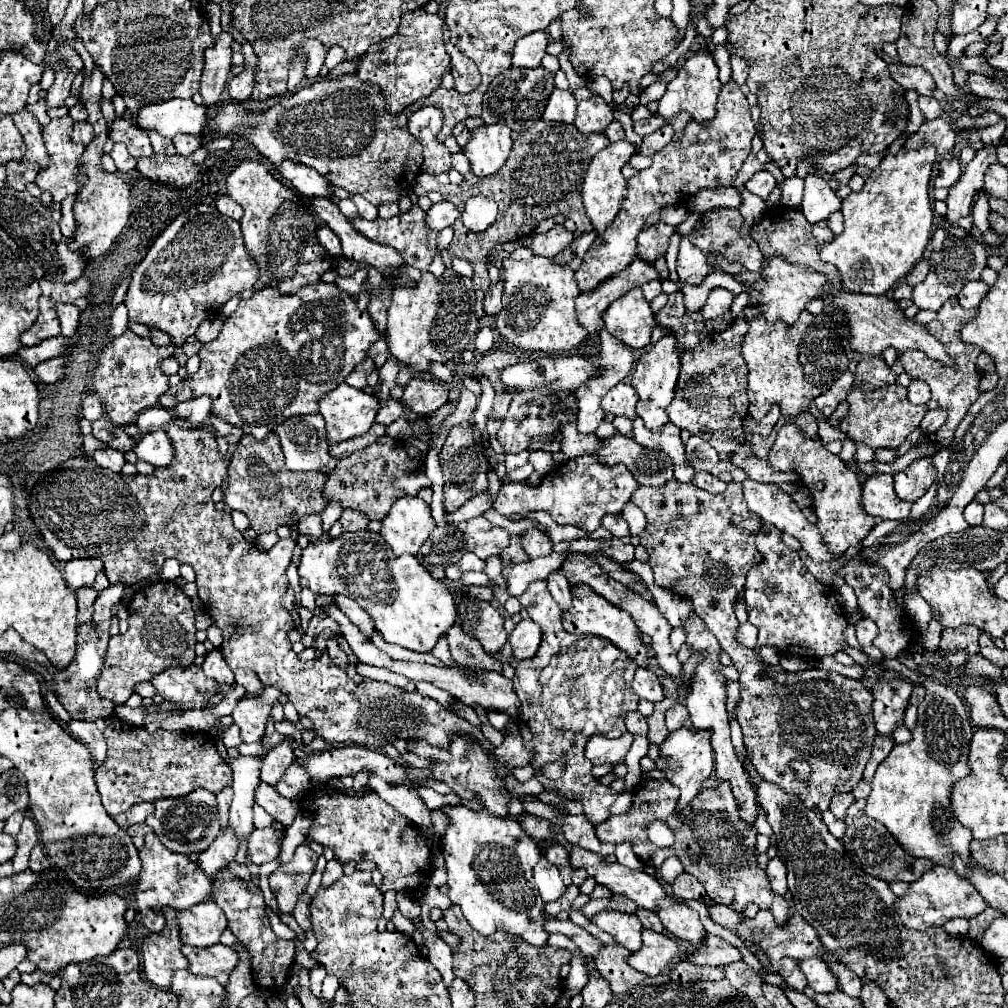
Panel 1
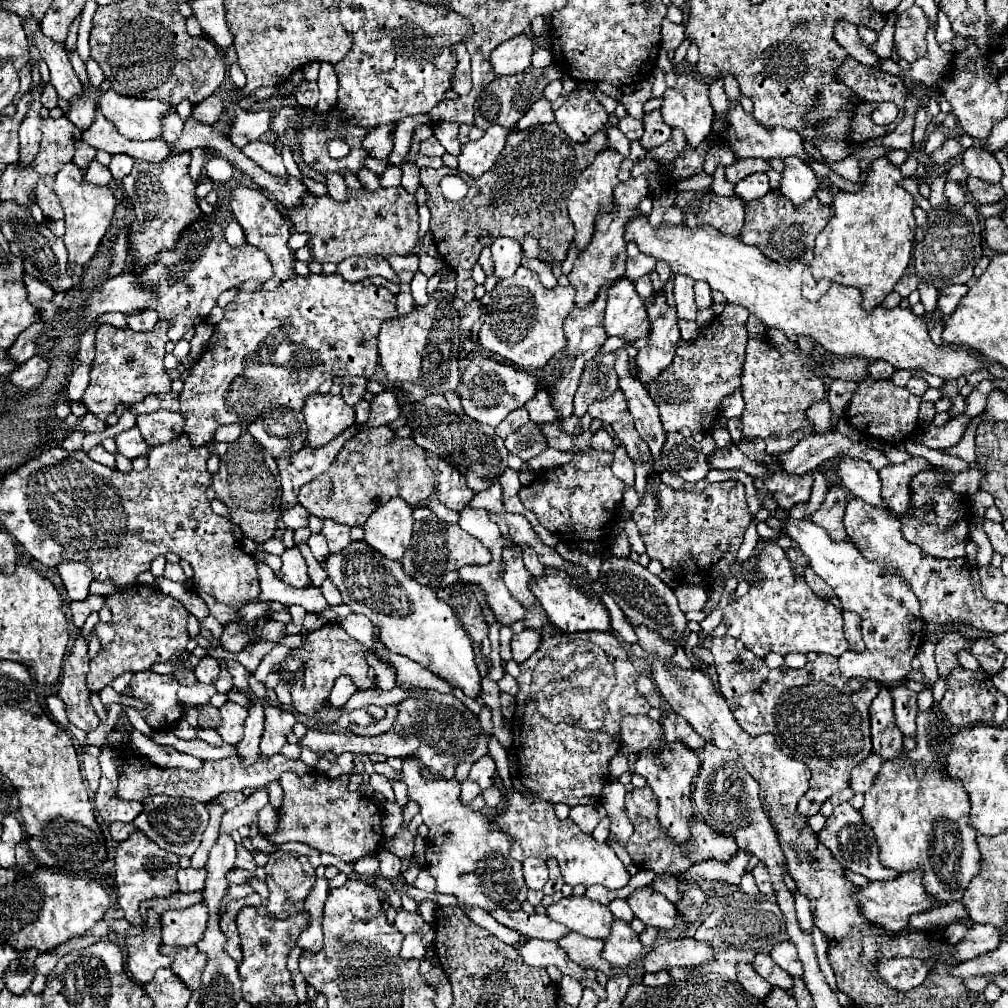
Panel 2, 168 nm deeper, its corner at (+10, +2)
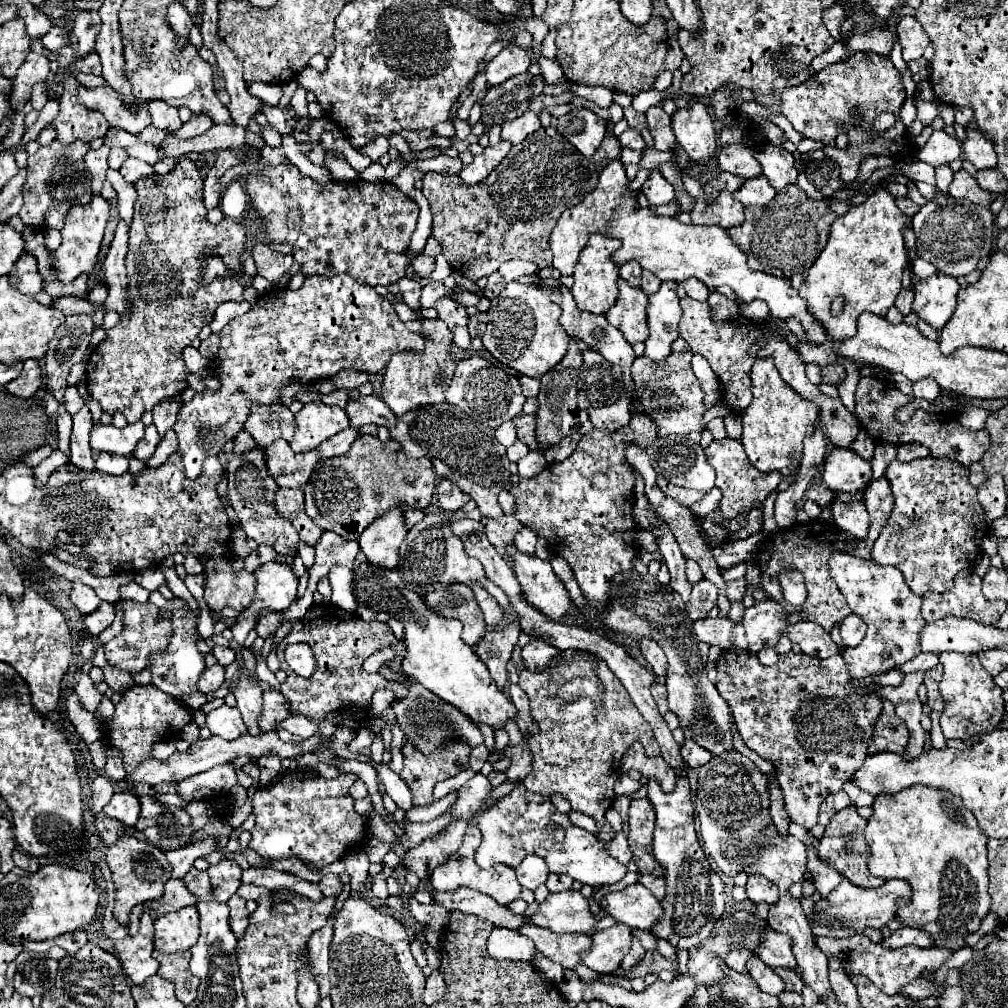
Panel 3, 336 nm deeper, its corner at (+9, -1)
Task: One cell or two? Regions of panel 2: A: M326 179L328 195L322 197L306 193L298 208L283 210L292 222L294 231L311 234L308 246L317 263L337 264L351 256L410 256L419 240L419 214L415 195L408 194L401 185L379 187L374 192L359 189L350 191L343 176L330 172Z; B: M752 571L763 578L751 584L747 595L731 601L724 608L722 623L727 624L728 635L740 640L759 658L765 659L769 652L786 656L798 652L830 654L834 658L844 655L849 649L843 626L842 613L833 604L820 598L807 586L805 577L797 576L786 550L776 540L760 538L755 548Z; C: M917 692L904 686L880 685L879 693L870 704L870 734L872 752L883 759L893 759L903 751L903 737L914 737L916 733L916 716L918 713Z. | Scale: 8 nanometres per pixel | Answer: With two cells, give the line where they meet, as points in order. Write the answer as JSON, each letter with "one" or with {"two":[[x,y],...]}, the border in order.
{"A":{"two":[[350,191],[348,198],[341,202],[330,197],[328,194]]},"B":"one","C":{"two":[[891,686],[890,691],[895,723],[904,735]]}}

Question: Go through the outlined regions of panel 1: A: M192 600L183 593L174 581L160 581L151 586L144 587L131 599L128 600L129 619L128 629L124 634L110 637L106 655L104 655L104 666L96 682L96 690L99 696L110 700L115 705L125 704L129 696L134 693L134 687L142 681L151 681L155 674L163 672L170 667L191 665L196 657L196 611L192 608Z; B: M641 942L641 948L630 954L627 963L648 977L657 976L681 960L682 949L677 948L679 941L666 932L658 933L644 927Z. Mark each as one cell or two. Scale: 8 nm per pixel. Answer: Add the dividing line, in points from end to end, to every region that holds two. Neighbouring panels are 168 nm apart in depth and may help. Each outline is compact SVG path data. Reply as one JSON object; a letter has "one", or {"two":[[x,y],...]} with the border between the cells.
{"A":"one","B":"one"}

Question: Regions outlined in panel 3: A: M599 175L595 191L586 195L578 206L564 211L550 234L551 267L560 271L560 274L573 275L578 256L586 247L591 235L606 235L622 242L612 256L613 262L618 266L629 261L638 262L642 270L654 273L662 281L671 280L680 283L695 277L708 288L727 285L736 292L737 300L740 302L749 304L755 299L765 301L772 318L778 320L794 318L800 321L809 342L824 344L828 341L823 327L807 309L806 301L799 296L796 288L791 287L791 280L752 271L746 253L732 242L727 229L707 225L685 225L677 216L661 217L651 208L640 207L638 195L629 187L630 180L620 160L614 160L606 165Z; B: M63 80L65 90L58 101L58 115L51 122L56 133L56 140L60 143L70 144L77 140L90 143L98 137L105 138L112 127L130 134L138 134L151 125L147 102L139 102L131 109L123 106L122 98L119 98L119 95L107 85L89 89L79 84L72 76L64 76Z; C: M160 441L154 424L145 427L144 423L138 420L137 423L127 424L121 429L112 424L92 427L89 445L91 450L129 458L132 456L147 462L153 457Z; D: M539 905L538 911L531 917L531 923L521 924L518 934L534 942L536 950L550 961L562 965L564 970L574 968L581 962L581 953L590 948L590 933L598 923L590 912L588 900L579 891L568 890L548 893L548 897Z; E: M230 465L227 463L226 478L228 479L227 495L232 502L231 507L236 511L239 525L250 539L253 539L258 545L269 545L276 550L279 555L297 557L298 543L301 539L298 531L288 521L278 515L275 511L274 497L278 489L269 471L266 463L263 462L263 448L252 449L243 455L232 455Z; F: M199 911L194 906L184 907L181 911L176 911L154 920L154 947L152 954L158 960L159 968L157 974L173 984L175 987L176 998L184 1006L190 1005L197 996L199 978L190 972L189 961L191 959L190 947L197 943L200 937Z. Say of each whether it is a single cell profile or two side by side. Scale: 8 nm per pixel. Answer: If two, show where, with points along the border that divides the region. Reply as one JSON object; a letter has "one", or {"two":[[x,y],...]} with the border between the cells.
{"A":"one","B":{"two":[[79,84],[76,87],[77,100],[82,105],[97,110],[110,127]]},"C":{"two":[[145,427],[142,437],[130,452],[131,455]]},"D":{"two":[[531,923],[558,933],[582,932],[589,934]]},"E":"one","F":{"two":[[155,950],[166,953],[188,950]]}}

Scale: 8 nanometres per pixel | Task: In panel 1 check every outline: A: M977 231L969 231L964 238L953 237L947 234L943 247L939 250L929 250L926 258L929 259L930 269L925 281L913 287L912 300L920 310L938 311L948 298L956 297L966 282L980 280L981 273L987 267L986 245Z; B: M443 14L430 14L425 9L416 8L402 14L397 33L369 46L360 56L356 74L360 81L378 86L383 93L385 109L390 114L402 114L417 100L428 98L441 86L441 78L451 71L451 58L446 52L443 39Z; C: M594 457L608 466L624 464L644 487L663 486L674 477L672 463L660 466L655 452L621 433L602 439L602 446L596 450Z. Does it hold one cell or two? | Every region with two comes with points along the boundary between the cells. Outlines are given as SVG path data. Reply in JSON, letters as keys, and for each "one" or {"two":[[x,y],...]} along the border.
{"A":"one","B":"one","C":"one"}

